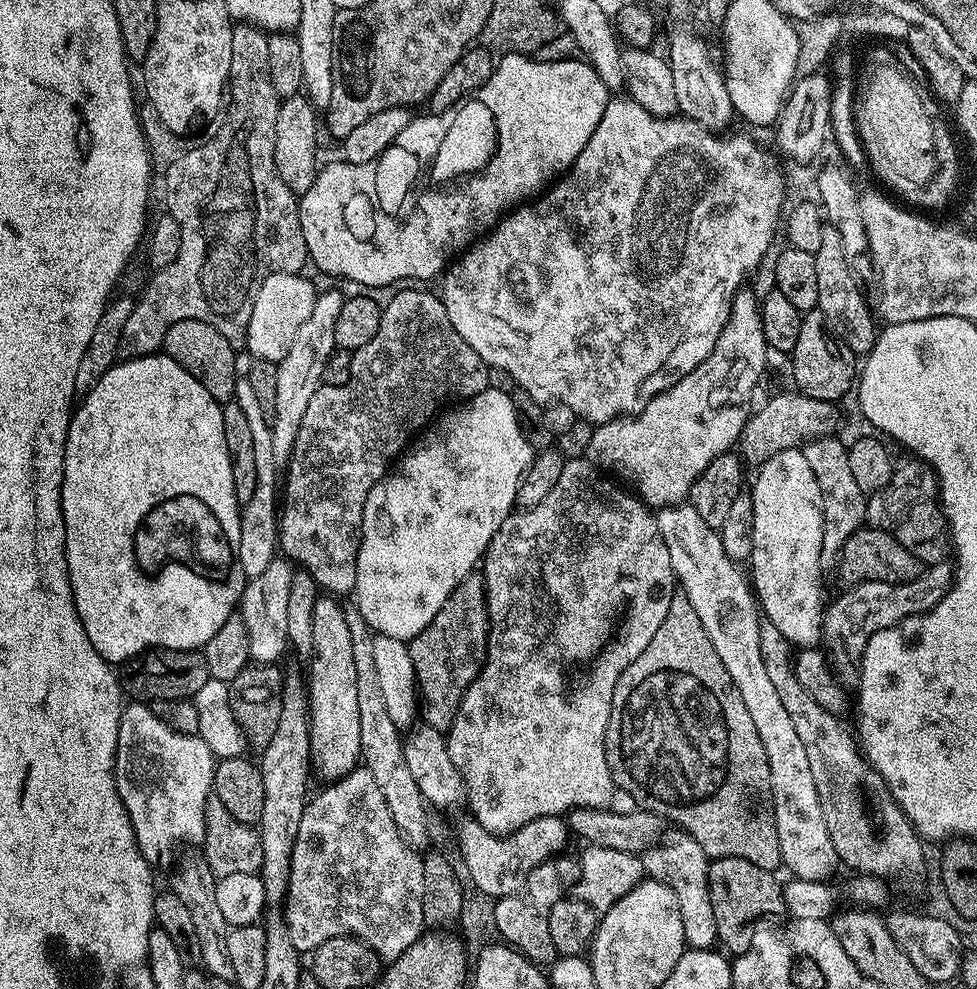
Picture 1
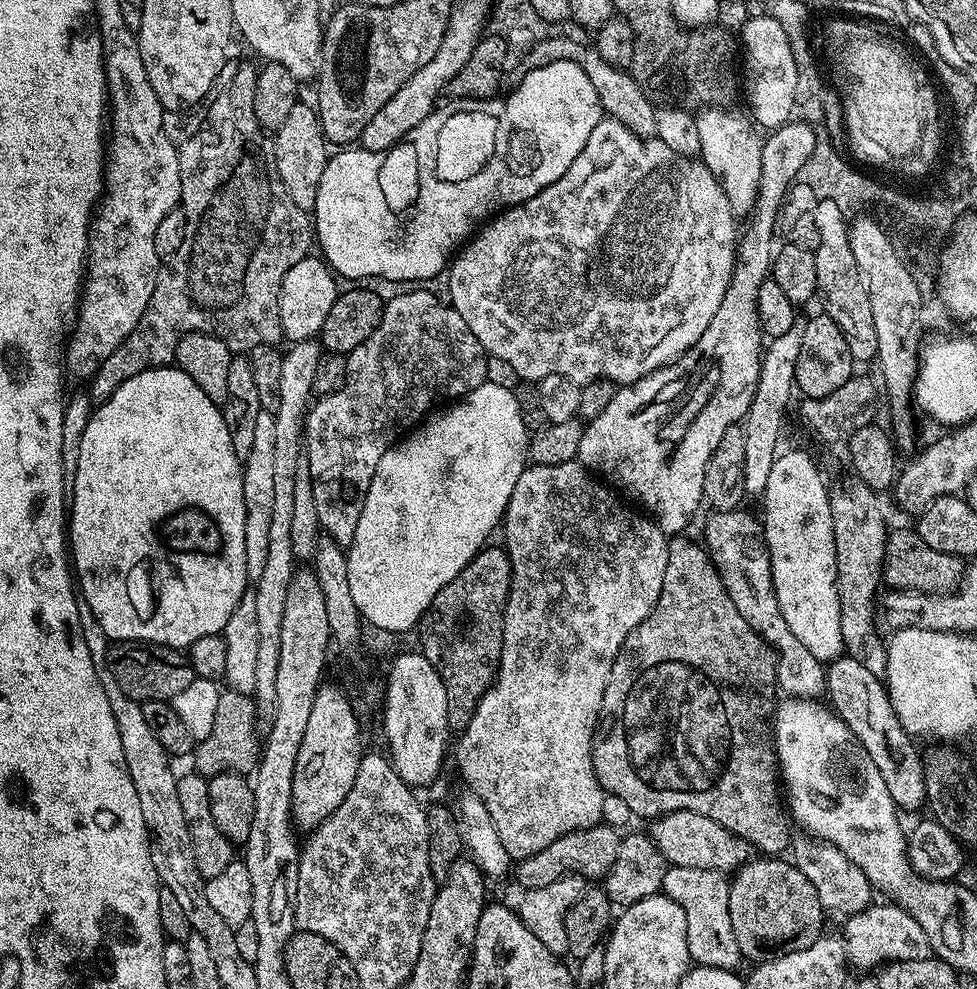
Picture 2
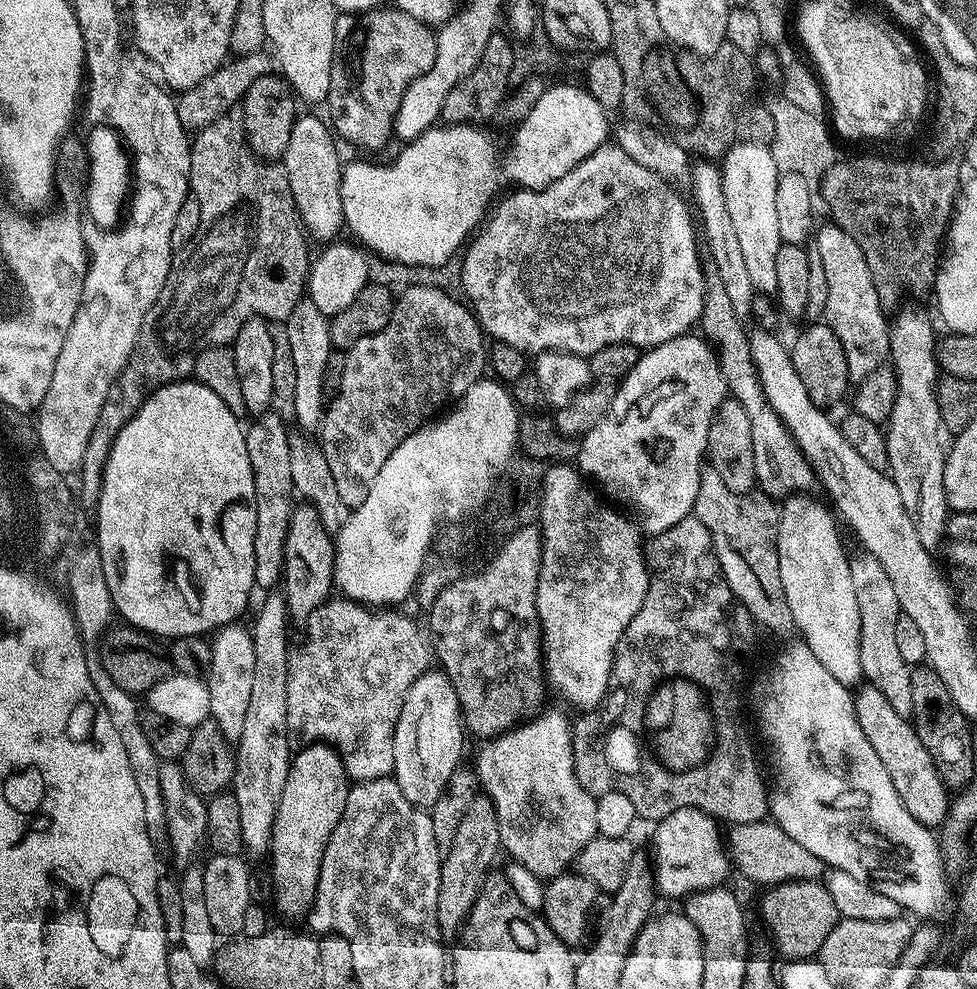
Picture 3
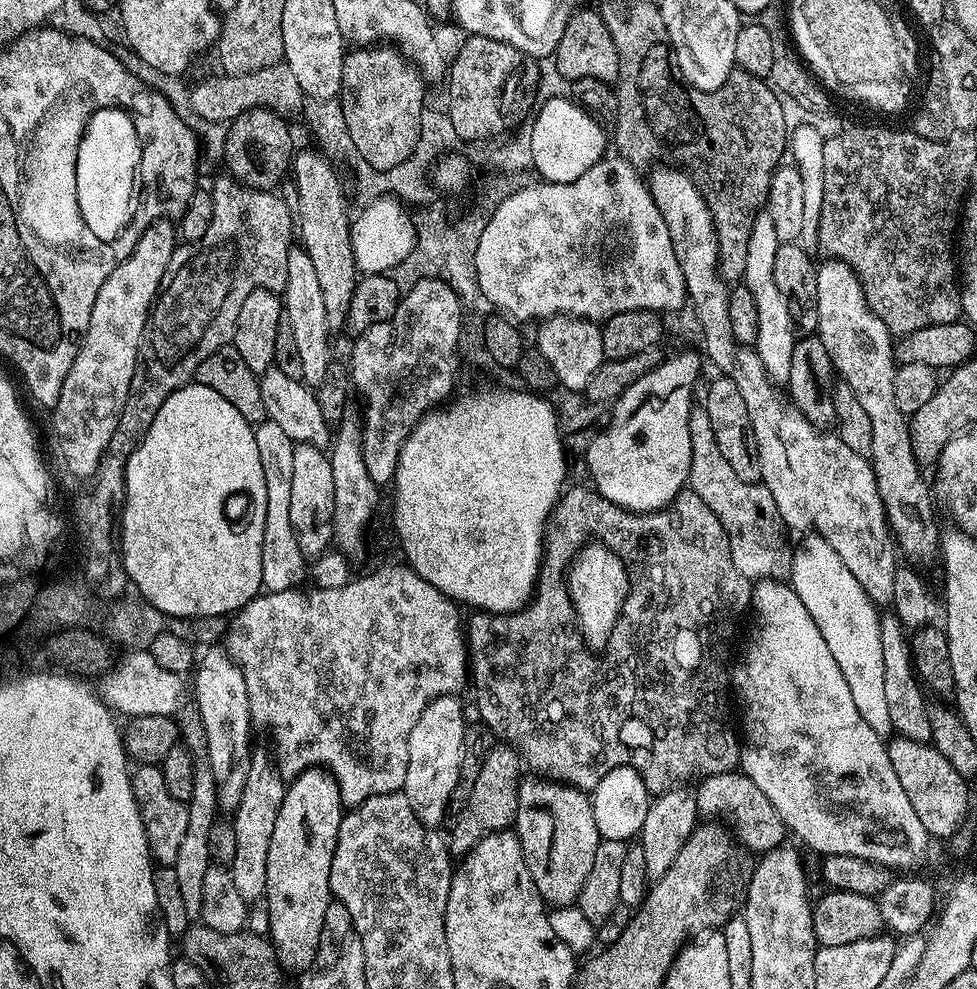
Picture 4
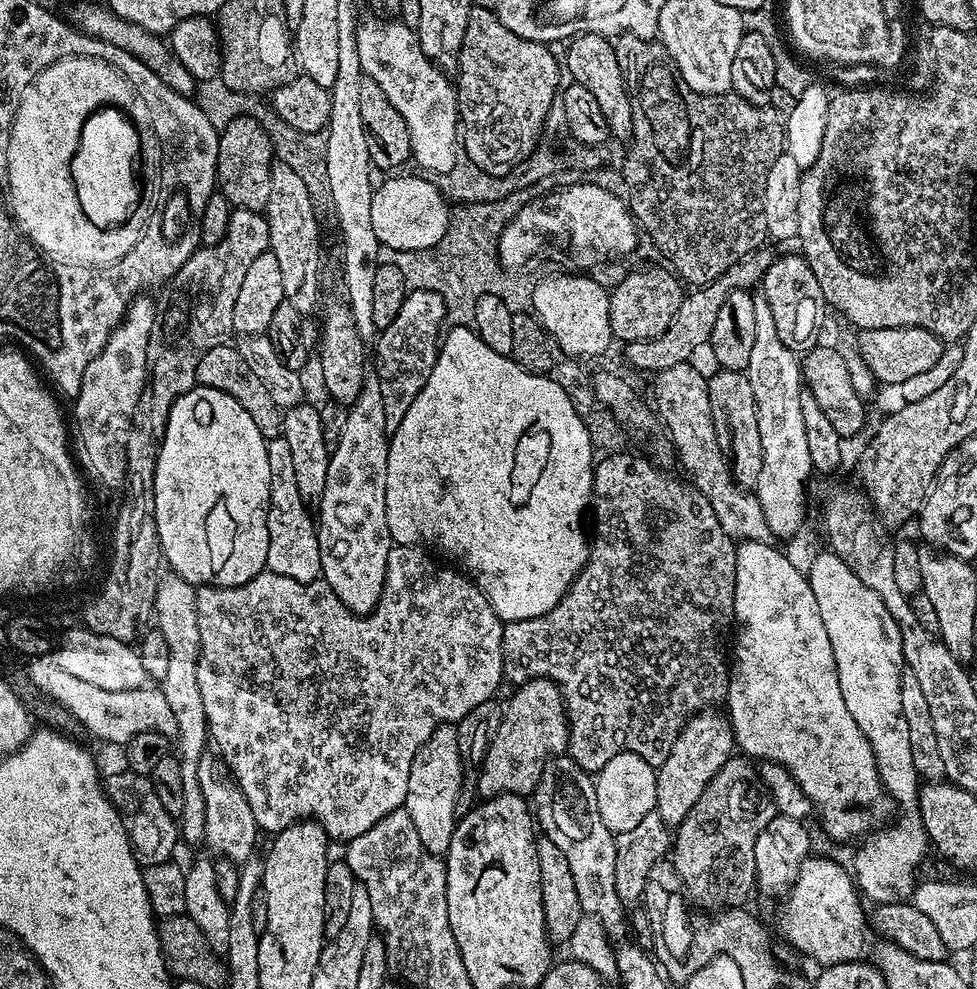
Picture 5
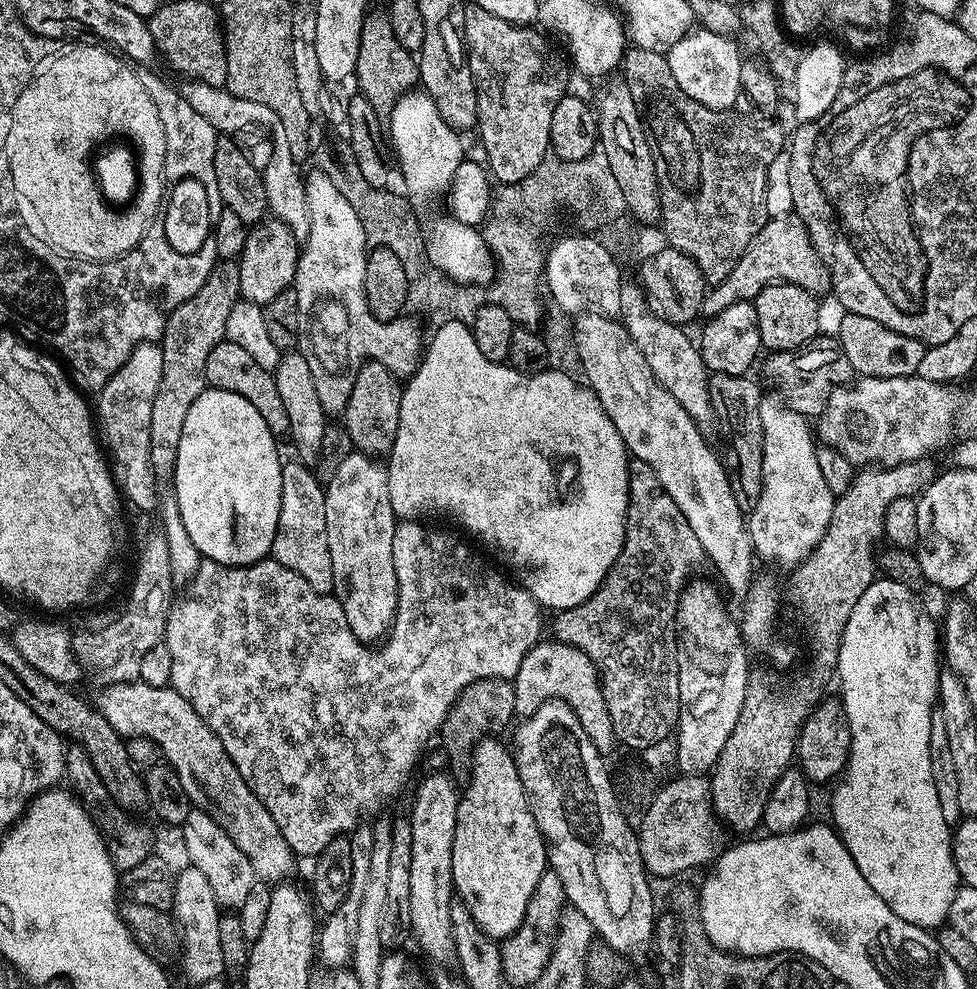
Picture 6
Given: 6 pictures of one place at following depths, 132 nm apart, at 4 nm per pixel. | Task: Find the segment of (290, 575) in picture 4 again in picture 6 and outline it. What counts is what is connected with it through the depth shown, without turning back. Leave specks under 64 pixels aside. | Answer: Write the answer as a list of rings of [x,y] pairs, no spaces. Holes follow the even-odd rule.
[[[299,459],[287,461],[282,470],[282,506],[278,514],[278,530],[274,534],[271,555],[282,566],[294,570],[314,590],[332,592],[334,566],[330,566],[330,546],[326,542],[325,485],[321,484],[315,471]]]

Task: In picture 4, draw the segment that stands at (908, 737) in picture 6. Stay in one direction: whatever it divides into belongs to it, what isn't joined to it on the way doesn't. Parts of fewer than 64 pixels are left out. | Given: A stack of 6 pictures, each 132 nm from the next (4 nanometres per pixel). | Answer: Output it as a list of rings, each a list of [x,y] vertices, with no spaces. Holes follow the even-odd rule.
[[[808,535],[800,545],[795,545],[792,553],[792,589],[798,598],[802,598],[802,606],[810,610],[814,626],[822,630],[822,638],[826,638],[826,646],[830,646],[830,654],[834,654],[834,662],[838,662],[838,670],[842,670],[846,686],[850,686],[858,714],[862,714],[870,730],[877,732],[881,738],[887,737],[893,726],[882,683],[881,613],[866,590],[862,590],[858,578],[846,570],[846,562],[838,558],[834,546],[827,544],[820,536]]]

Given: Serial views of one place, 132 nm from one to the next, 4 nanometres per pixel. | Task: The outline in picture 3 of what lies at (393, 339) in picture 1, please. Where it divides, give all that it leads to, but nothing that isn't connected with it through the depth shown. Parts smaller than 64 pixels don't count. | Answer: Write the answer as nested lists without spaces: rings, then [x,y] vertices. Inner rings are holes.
[[[430,285],[407,288],[399,293],[390,322],[386,322],[386,326],[374,334],[358,338],[358,342],[347,349],[342,386],[338,394],[331,397],[330,406],[323,410],[323,419],[318,427],[318,443],[330,466],[334,486],[338,486],[338,495],[349,510],[366,502],[366,494],[370,494],[374,477],[378,475],[378,470],[382,470],[386,458],[394,454],[394,446],[398,446],[398,442],[431,421],[449,402],[459,400],[463,392],[470,390],[470,386],[485,375],[486,333],[471,307],[464,302],[459,304],[454,297],[451,291]]]

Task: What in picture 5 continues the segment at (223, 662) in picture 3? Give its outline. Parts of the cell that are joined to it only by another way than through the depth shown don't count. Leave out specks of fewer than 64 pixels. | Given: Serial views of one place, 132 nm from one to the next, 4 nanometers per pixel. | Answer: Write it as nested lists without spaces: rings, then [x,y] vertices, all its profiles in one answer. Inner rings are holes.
[[[205,754],[198,766],[198,786],[202,790],[202,802],[206,808],[203,843],[213,848],[217,857],[230,859],[241,865],[245,860],[253,859],[258,829],[256,819],[250,810],[250,802],[242,794],[235,780],[225,775],[226,768],[215,755]]]

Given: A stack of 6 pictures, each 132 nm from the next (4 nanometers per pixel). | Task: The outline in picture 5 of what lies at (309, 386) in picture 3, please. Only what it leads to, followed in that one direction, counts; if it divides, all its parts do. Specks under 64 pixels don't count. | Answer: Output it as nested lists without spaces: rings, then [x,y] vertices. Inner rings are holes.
[[[281,162],[271,172],[269,201],[264,211],[270,230],[269,251],[281,267],[282,290],[288,303],[308,316],[320,296],[320,229],[322,224],[312,210],[310,195],[299,175]]]

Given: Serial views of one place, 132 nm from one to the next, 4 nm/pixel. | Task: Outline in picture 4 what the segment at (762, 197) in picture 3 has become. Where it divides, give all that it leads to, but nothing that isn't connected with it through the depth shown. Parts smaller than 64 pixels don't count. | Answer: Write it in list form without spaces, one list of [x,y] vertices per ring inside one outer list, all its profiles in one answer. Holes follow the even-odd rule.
[[[766,210],[761,211],[750,230],[750,246],[746,246],[746,270],[742,284],[750,290],[758,309],[758,338],[754,345],[758,358],[762,358],[762,366],[772,383],[784,386],[790,378],[790,358],[794,354],[798,336],[790,318],[790,306],[786,306],[786,298],[782,298],[778,282],[774,282],[774,257],[778,255],[780,244],[778,234],[774,234],[774,218],[770,218]]]

